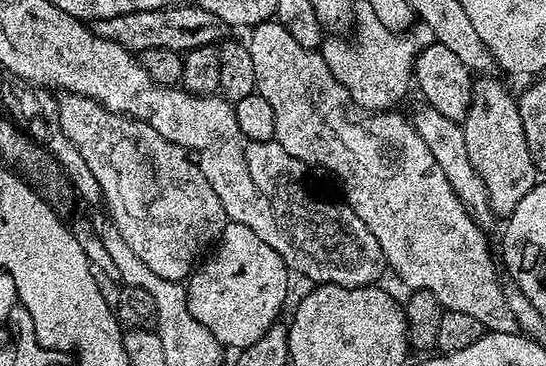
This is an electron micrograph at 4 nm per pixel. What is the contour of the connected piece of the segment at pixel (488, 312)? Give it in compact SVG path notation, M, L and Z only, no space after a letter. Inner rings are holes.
M275 20L259 23L252 27L250 34L253 35L247 38L247 45L255 60L256 93L261 94L263 100L268 100L271 103L271 108L275 108L276 142L284 150L291 152L291 156L295 156L300 162L304 162L306 167L322 166L323 169L330 170L345 185L344 201L349 203L349 207L355 212L355 216L359 216L359 220L363 220L363 224L367 224L367 228L371 228L375 240L379 240L379 246L383 248L388 269L394 270L409 285L410 291L426 290L431 292L446 310L463 312L467 316L472 316L474 320L479 320L479 324L485 326L486 331L495 334L518 333L516 318L511 314L507 300L501 291L502 279L497 278L496 270L499 270L499 266L495 261L494 251L493 254L489 251L489 242L485 239L484 232L477 227L479 225L478 219L461 203L459 196L451 188L451 180L447 180L447 176L443 174L443 168L439 168L435 156L431 154L431 148L423 142L423 136L419 136L419 132L414 128L412 121L406 115L404 118L401 114L353 114L354 99L351 97L348 88L333 75L331 68L325 63L325 59L321 57L317 50L303 48L303 44L296 42L295 36L291 36L291 32L287 32L287 28L283 28Z

